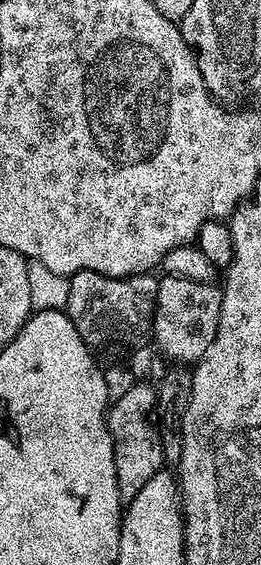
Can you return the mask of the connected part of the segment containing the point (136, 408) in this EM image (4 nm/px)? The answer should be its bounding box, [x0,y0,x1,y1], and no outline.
[107,382,165,506]

